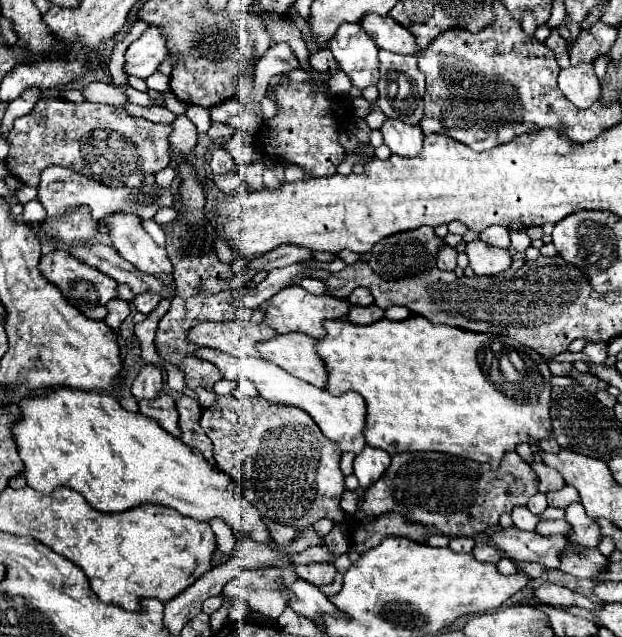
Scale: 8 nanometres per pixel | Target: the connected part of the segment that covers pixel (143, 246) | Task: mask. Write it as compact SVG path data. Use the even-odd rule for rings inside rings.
M116 211L104 217L104 221L110 229L112 245L120 253L120 257L150 275L172 271L172 263L166 255L166 249L158 247L154 239L144 231L142 217L134 213Z

